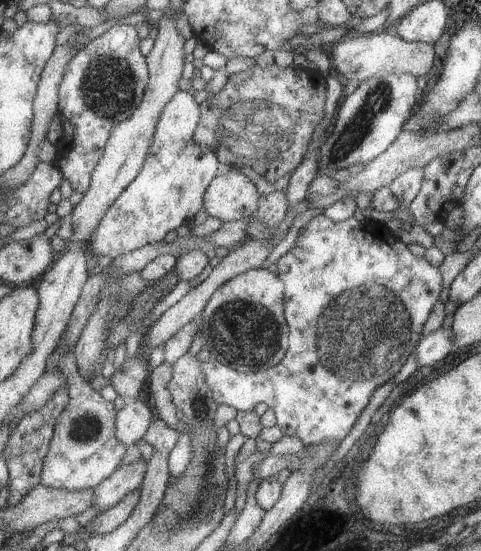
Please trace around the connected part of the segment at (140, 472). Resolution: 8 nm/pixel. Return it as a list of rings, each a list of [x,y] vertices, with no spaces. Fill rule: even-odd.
[[[143,458],[130,464],[121,465],[106,480],[94,489],[96,490],[94,506],[100,513],[116,506],[126,494],[141,488],[146,476],[147,462]]]

